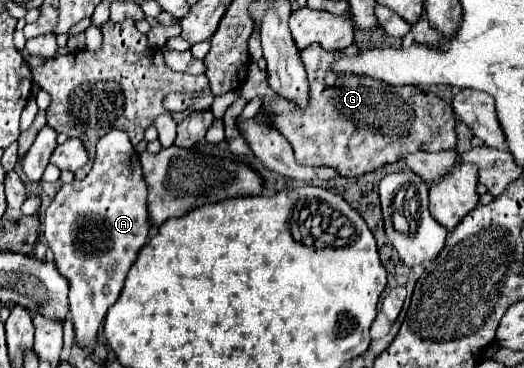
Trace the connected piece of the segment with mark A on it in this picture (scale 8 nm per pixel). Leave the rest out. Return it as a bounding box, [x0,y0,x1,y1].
[44,129,148,347]

